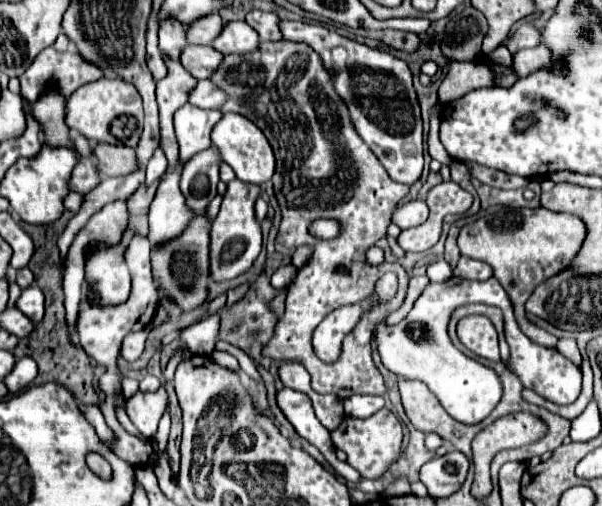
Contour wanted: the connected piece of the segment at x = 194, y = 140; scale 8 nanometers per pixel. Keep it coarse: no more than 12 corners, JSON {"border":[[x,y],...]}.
{"border":[[185,104],[175,114],[181,166],[211,146],[223,114]]}

